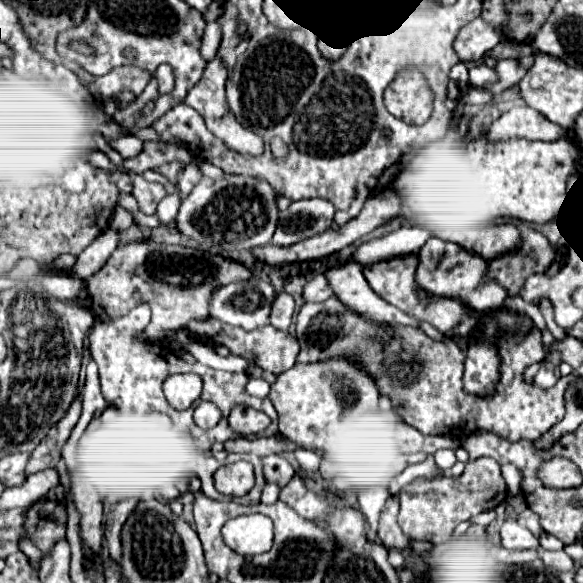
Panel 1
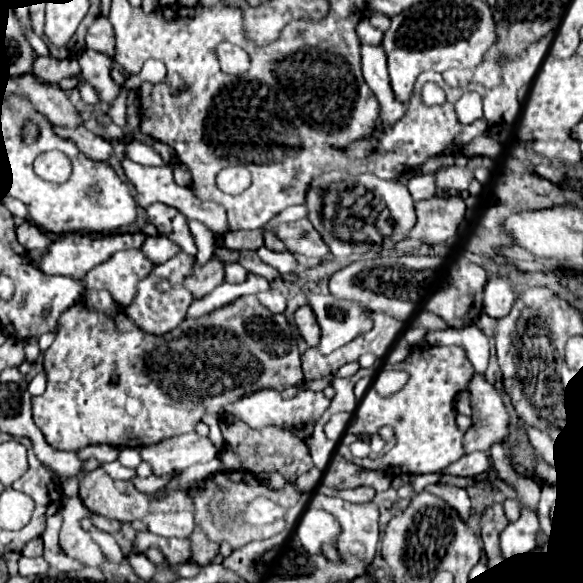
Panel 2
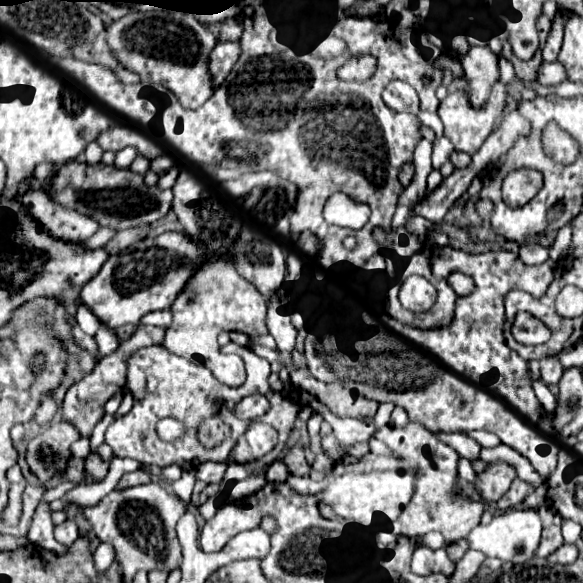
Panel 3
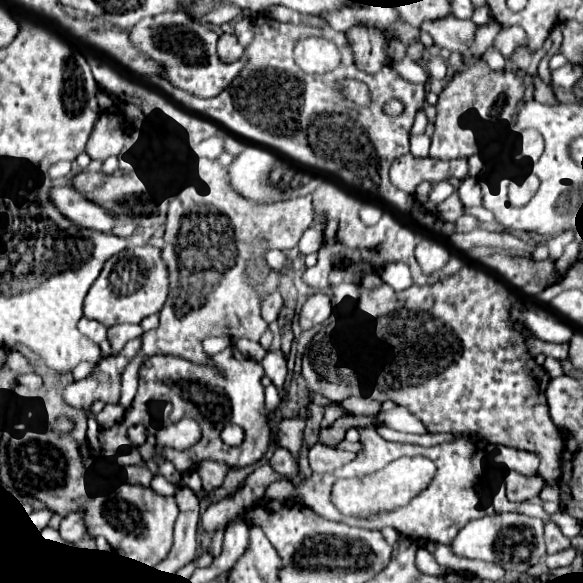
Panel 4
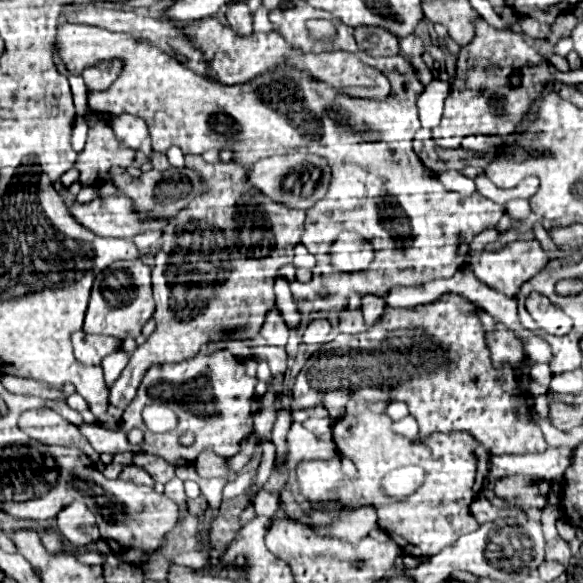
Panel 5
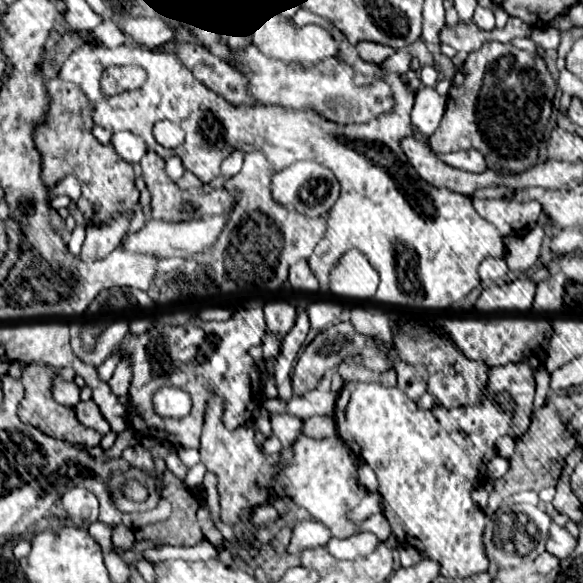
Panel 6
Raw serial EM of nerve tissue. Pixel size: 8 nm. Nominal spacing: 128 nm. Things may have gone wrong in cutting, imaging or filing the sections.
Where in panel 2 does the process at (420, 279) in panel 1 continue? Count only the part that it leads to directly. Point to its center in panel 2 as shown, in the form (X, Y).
(119, 275)

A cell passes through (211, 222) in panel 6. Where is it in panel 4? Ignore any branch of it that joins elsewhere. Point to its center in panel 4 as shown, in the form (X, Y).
(75, 206)

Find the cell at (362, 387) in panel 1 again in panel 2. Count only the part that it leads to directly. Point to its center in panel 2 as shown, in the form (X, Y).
(264, 409)

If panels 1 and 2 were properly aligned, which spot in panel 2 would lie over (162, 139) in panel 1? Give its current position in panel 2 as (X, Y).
(439, 148)

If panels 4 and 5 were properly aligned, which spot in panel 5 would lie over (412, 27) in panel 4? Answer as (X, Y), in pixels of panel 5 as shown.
(422, 9)

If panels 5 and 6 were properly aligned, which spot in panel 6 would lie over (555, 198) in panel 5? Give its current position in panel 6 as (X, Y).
(556, 217)

